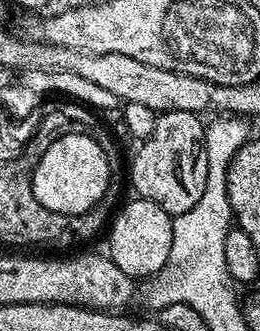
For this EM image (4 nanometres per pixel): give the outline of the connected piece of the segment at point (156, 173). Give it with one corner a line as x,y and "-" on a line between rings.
163,112
158,115
155,130
136,145
137,153
129,164
129,180
138,197
155,202
171,217
184,214
202,197
207,183
206,125
196,112

